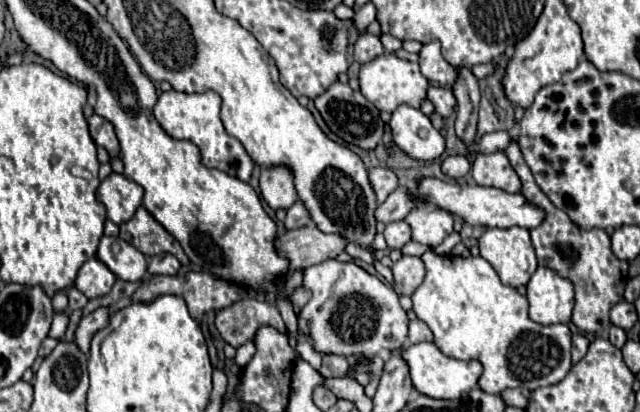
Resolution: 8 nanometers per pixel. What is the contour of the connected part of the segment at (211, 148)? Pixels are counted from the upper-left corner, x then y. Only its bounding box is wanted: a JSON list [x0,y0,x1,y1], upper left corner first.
[153,90,253,182]

